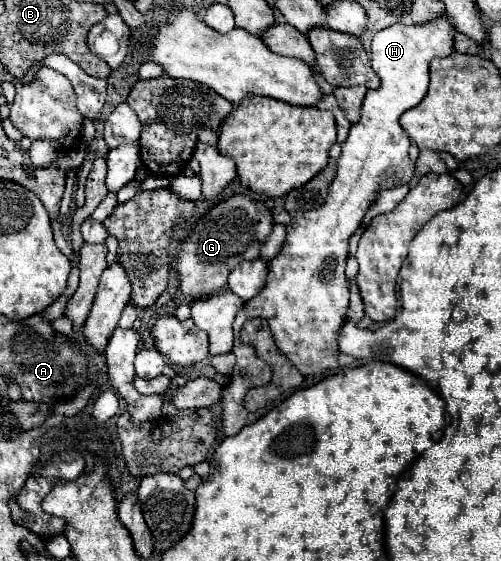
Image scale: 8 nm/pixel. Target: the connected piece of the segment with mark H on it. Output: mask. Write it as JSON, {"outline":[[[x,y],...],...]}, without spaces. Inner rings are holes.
{"outline":[[[440,17],[426,25],[390,25],[382,31],[378,31],[372,39],[372,69],[380,77],[380,89],[368,91],[360,109],[360,121],[350,127],[348,139],[342,143],[342,155],[336,161],[336,177],[332,179],[328,187],[328,197],[324,205],[312,211],[296,211],[292,213],[294,221],[286,223],[286,241],[282,245],[282,251],[268,263],[268,279],[264,289],[246,301],[242,311],[234,319],[234,347],[232,353],[236,355],[236,365],[232,369],[230,383],[222,391],[222,431],[226,435],[236,435],[248,419],[248,411],[244,409],[244,397],[250,387],[266,385],[272,379],[272,367],[264,363],[264,359],[254,357],[254,347],[244,345],[240,341],[240,327],[244,319],[262,317],[268,321],[272,339],[280,353],[288,357],[290,363],[302,373],[302,375],[314,375],[324,369],[336,369],[338,367],[338,333],[340,327],[346,321],[348,311],[348,279],[344,275],[346,257],[348,257],[348,239],[352,233],[360,227],[362,217],[366,215],[368,207],[374,203],[380,189],[392,189],[398,185],[406,185],[410,177],[414,175],[414,163],[408,157],[410,139],[406,131],[400,127],[398,119],[404,111],[416,107],[428,89],[428,65],[434,57],[448,57],[454,53],[454,29],[448,23],[446,17]]]}

